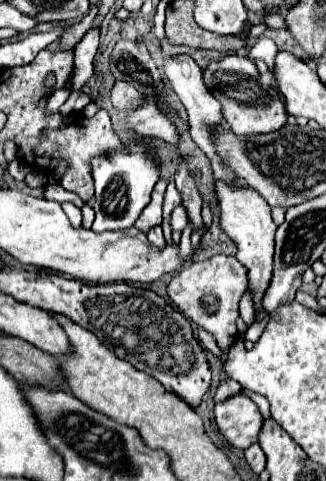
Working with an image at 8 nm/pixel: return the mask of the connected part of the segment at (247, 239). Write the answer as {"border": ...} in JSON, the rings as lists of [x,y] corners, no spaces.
{"border":[[[215,181],[215,191],[219,197],[221,209],[221,227],[237,245],[237,259],[247,267],[247,289],[251,291],[251,301],[255,307],[255,321],[263,321],[267,313],[263,313],[263,293],[271,283],[273,269],[273,249],[275,249],[275,223],[271,219],[269,203],[251,187],[229,187],[223,181]]]}

